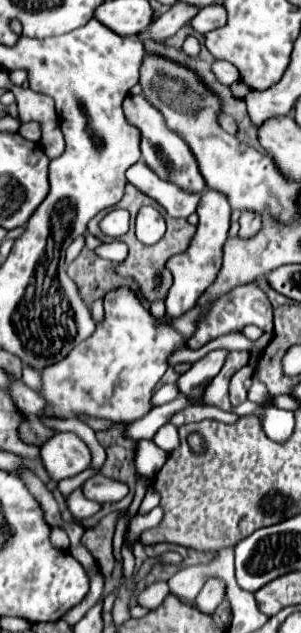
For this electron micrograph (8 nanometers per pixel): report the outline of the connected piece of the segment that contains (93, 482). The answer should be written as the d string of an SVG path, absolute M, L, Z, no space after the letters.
M96 474L94 478L88 478L82 484L82 492L88 500L108 504L108 502L122 500L128 494L128 486L124 482L116 482L116 480L104 478L102 474Z

